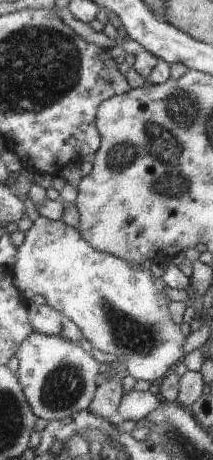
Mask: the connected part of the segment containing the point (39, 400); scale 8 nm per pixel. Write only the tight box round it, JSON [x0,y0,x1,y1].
[16,331,100,423]

